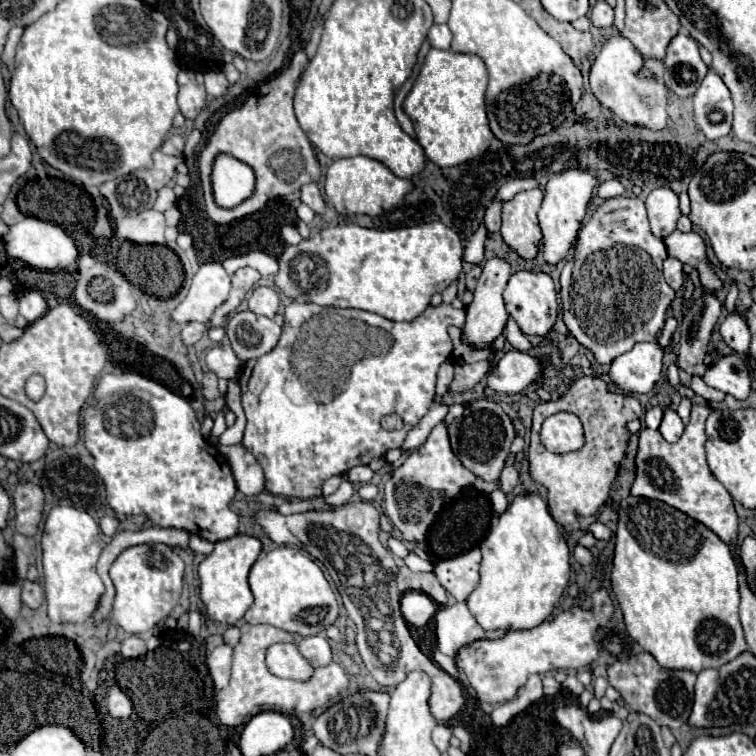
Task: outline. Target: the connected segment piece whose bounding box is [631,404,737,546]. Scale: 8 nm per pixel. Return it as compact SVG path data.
M705 404L693 406L691 422L685 426L683 436L675 444L663 440L663 436L657 430L645 428L639 432L639 452L635 458L637 478L631 488L631 494L661 500L685 512L687 516L711 528L729 546L733 546L737 540L737 514L733 508L733 498L727 492L727 488L723 488L723 484L715 480L705 458L705 420L709 412L711 408Z

